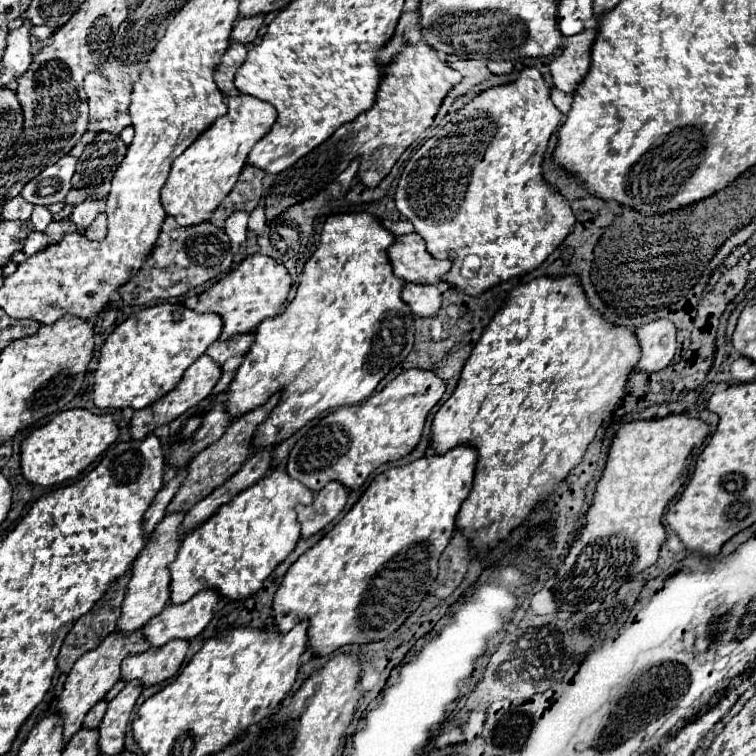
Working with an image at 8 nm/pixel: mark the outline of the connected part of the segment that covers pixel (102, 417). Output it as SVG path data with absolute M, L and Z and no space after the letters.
M84 408L58 412L48 424L32 430L22 442L22 474L28 482L54 486L82 474L114 440L118 426L110 414L92 414Z

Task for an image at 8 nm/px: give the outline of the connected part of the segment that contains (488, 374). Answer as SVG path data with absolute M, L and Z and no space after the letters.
M574 274L540 276L540 278L534 278L532 282L520 286L520 290L510 292L510 296L504 300L502 308L494 314L490 324L484 328L478 344L474 346L468 362L464 364L462 376L458 380L454 394L440 406L440 410L436 412L434 422L432 422L432 444L436 446L436 452L448 452L450 448L454 448L458 444L470 444L478 450L474 486L470 490L470 496L464 500L464 504L458 512L458 518L456 518L456 526L460 530L464 530L464 534L468 536L472 546L476 546L480 552L484 552L486 548L494 546L498 540L504 540L516 526L520 526L524 522L524 518L538 504L538 500L544 494L550 494L566 478L566 474L582 462L582 456L584 456L588 444L592 442L596 430L602 426L604 418L614 412L618 400L624 396L628 378L630 378L634 366L638 364L638 358L640 358L640 344L638 344L636 332L630 330L628 326L612 324L598 310L594 310L584 294L584 288L582 288L582 282L578 280L578 276L574 276Z

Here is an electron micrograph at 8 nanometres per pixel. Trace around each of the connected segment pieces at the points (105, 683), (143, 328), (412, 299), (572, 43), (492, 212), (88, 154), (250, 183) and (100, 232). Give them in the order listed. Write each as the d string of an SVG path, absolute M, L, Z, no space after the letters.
M138 628L138 630L134 630L134 632L118 632L118 630L116 630L116 632L110 632L110 634L100 642L98 648L94 648L94 650L82 654L82 656L74 662L74 666L72 666L68 678L66 678L64 690L62 690L62 694L60 694L60 702L58 702L58 714L62 714L62 718L64 718L64 742L68 742L74 732L78 732L78 728L80 728L82 722L84 722L86 712L88 712L98 700L102 700L102 698L106 696L106 692L118 682L122 658L128 656L128 654L146 652L148 648L150 648L150 644L148 644L148 640L146 640L142 628Z
M168 302L142 308L138 314L132 314L128 320L118 324L114 332L106 338L100 350L98 370L94 372L94 404L98 408L132 408L132 410L140 410L154 404L160 396L164 396L178 384L184 370L196 358L200 358L212 342L220 338L220 332L222 318L218 314L198 314L182 304Z
M406 284L402 290L402 300L412 308L416 316L430 318L436 316L442 304L442 292L438 286L422 286L422 284Z
M596 28L582 30L580 34L566 38L564 52L548 64L556 90L564 94L574 94L578 84L582 84L590 68L590 48L594 36L596 36Z
M524 68L514 82L508 82L508 84L502 84L502 86L492 86L492 88L476 94L460 110L452 112L448 122L442 126L442 134L428 138L420 146L420 150L416 150L414 156L408 160L408 164L404 166L404 172L400 176L398 188L396 188L396 208L414 224L416 232L426 240L426 248L434 258L452 260L452 270L446 276L446 282L450 286L454 286L454 288L458 288L460 292L466 292L466 294L478 294L478 292L484 292L486 288L490 288L498 282L504 282L504 280L514 278L514 276L528 274L530 270L540 266L552 254L552 250L568 236L568 232L574 228L576 218L572 214L568 200L552 184L548 184L542 176L542 162L544 162L546 146L548 146L550 136L558 128L558 124L560 124L560 110L552 104L550 88L546 86L542 74L536 68Z
M98 132L94 140L100 142L88 144L76 162L72 188L84 192L86 198L102 202L102 196L110 192L110 180L128 148L122 138L112 132Z
M246 164L244 170L240 172L240 178L234 186L234 190L226 196L226 200L222 200L222 204L218 206L216 212L212 212L210 222L214 226L224 226L226 216L230 216L230 212L236 210L244 210L244 212L252 212L260 200L260 196L264 194L264 176L266 172L262 172L260 168Z
M104 212L96 216L96 220L90 224L90 228L86 228L84 236L88 240L104 240L104 236L106 236L106 214Z

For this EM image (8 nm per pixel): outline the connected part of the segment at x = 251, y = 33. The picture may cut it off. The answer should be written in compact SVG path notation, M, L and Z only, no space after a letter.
M256 14L256 16L248 16L248 18L238 18L234 30L232 30L232 42L242 42L242 44L250 44L256 40L260 26L264 24L266 14Z

